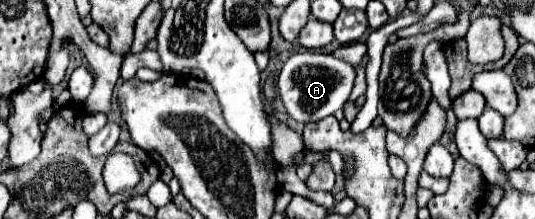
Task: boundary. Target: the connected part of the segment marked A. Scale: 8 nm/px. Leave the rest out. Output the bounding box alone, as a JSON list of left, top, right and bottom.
[277,51,355,123]

